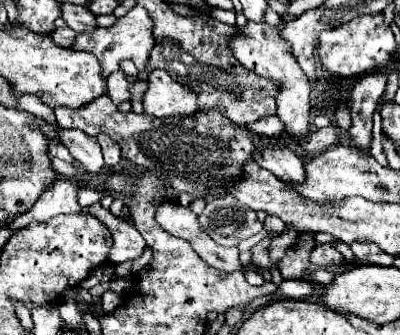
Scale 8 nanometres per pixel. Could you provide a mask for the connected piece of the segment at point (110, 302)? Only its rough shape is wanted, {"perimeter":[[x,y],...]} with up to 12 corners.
{"perimeter":[[108,290],[102,295],[101,309],[105,314],[115,310],[122,298]]}

